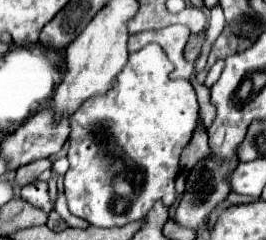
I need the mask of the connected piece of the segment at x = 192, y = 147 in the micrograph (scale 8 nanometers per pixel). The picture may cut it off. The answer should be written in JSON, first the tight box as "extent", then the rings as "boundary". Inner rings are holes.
{"extent":[181,127,211,171],"boundary":[[[197,127],[191,141],[187,143],[187,149],[183,149],[183,157],[181,157],[181,169],[191,171],[201,159],[211,157],[211,149],[207,143],[207,131],[203,127]]]}

